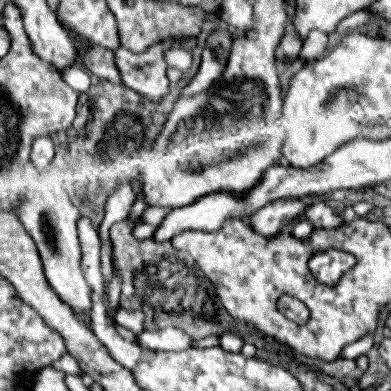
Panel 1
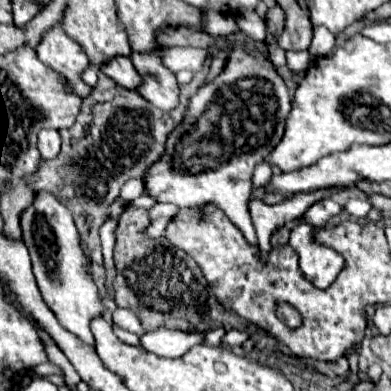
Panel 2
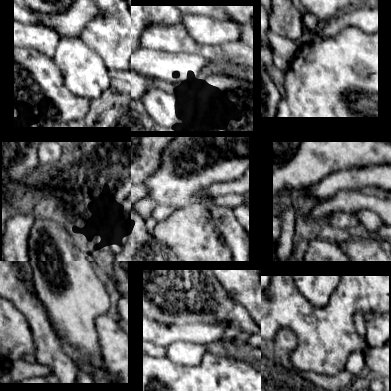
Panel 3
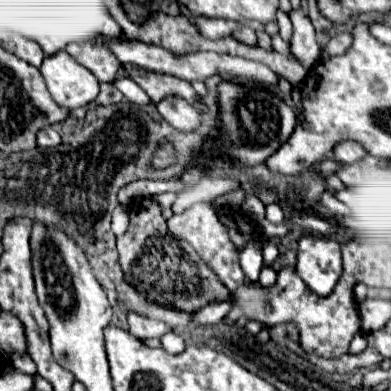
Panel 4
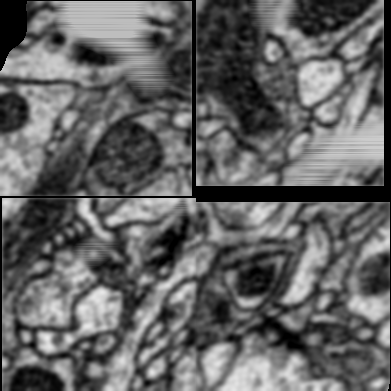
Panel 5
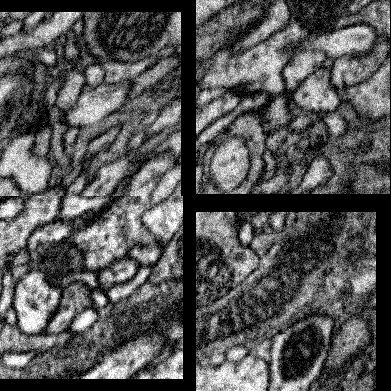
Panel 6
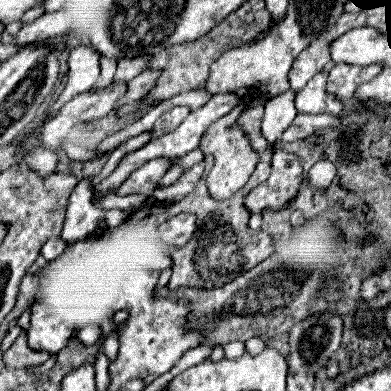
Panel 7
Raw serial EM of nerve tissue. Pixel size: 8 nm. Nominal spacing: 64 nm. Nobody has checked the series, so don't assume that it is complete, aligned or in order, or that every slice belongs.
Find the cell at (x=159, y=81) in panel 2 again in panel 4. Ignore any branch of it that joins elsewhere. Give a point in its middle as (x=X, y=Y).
(x=178, y=112)

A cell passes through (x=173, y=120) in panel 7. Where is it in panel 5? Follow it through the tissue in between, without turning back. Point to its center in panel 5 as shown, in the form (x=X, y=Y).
(x=359, y=168)

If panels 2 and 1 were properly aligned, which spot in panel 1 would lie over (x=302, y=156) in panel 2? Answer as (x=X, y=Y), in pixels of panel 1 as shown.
(x=309, y=154)

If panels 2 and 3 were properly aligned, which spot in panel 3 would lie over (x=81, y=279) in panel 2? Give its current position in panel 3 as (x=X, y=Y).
(x=78, y=270)

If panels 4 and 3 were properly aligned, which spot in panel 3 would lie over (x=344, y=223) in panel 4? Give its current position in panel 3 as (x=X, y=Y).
(x=356, y=234)

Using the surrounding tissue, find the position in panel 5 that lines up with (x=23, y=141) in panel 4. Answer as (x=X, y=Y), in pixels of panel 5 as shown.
(x=272, y=25)

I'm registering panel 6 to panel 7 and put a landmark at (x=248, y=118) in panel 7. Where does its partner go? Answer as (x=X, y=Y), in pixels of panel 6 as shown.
(x=246, y=116)

